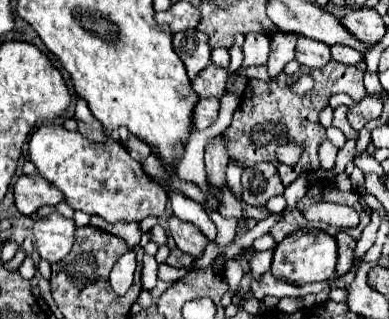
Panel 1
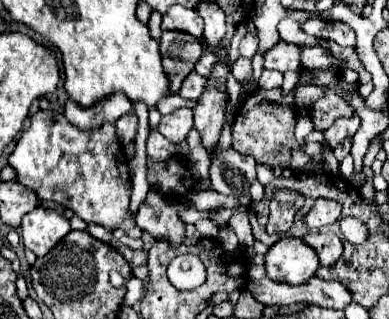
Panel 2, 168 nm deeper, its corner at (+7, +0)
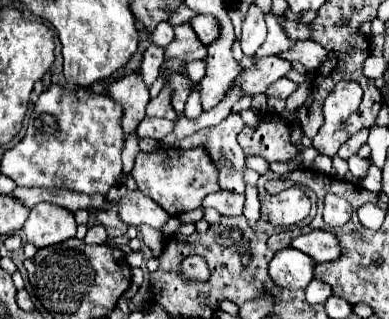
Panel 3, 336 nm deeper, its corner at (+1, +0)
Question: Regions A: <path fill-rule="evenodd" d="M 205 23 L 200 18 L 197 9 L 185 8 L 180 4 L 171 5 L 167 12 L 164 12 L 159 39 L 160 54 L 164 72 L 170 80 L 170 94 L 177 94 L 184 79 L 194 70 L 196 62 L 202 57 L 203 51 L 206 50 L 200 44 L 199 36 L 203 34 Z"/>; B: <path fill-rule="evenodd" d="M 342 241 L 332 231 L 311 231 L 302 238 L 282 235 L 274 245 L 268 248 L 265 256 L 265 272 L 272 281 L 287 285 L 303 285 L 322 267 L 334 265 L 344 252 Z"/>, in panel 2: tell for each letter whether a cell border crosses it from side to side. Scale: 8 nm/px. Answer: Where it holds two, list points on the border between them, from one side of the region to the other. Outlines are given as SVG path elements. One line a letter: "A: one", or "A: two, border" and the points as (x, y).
A: two, border (162, 32), (177, 29), (198, 38)
B: two, border (300, 238), (314, 249), (320, 266)

